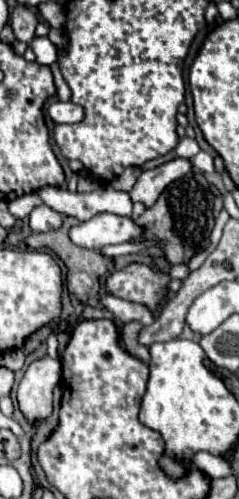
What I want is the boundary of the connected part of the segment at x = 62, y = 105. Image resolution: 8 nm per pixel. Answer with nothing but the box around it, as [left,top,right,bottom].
[49,102,85,124]

